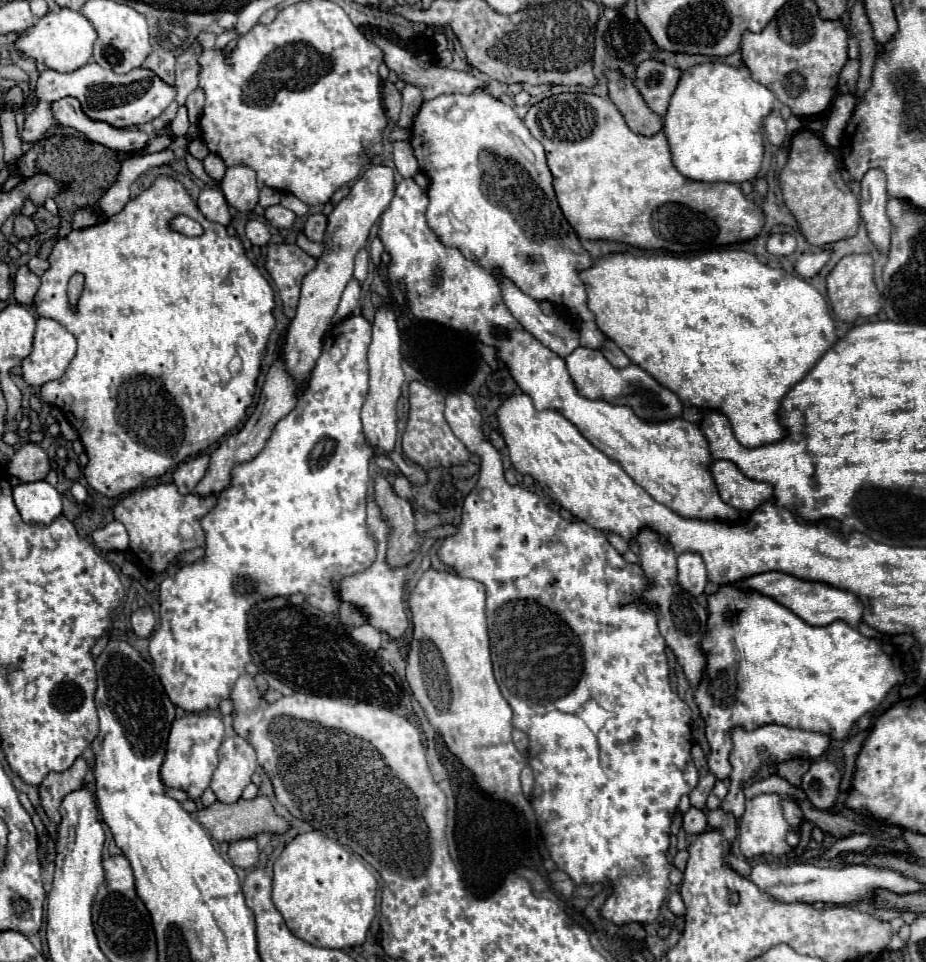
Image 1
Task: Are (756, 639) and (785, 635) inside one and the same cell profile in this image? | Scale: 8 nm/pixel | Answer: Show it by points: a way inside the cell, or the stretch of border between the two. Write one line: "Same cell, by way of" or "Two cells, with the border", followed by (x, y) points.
Same cell, by way of (771, 636)

